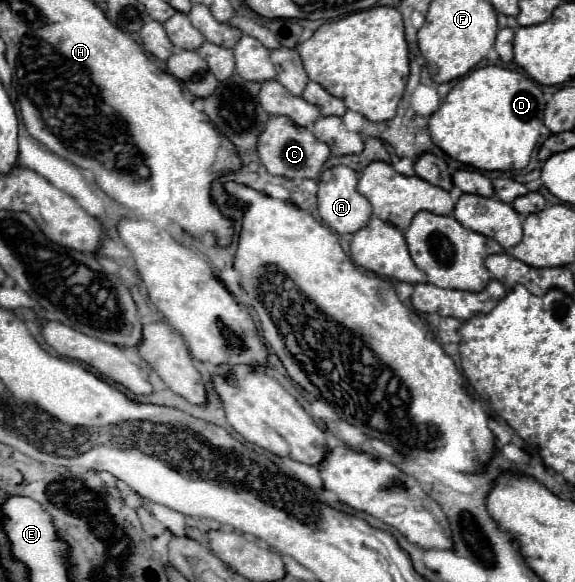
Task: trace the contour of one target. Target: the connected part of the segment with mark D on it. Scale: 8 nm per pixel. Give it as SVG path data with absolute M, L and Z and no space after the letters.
M481 67L467 73L445 97L439 111L429 117L429 133L449 157L479 171L519 171L527 167L543 127L545 99L539 85L527 75L505 67Z

